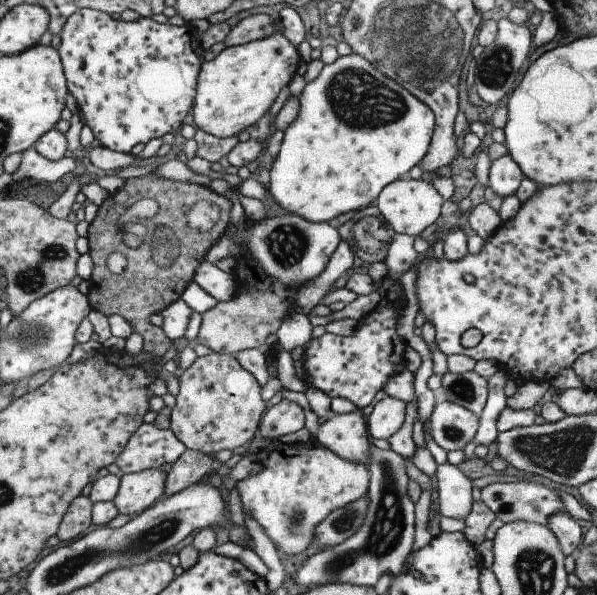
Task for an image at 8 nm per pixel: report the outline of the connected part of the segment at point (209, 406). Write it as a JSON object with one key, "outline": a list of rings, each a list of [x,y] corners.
{"outline":[[[212,353],[196,358],[186,370],[177,372],[177,380],[179,388],[175,396],[176,404],[169,414],[169,430],[185,449],[213,456],[220,450],[232,451],[254,437],[267,409],[258,382],[240,367],[234,355]]]}

